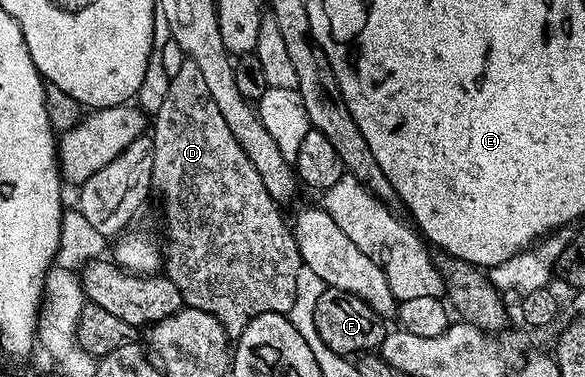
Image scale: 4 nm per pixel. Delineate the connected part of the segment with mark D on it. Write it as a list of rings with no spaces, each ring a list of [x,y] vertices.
[[[184,62],[176,76],[168,78],[168,92],[161,104],[159,112],[153,115],[153,173],[151,174],[151,186],[163,198],[163,223],[167,226],[167,244],[162,244],[162,258],[165,260],[165,274],[173,285],[181,293],[184,304],[188,307],[196,307],[221,321],[221,325],[227,331],[228,336],[238,337],[258,315],[265,313],[277,313],[278,315],[287,315],[288,311],[293,309],[294,293],[296,292],[297,271],[301,260],[297,241],[295,240],[292,228],[283,224],[283,215],[279,212],[280,204],[265,189],[261,181],[261,173],[253,169],[253,161],[241,149],[237,137],[233,137],[233,129],[229,129],[229,121],[221,117],[221,109],[209,97],[209,85],[205,85],[205,77],[201,69],[197,69],[194,63]]]

